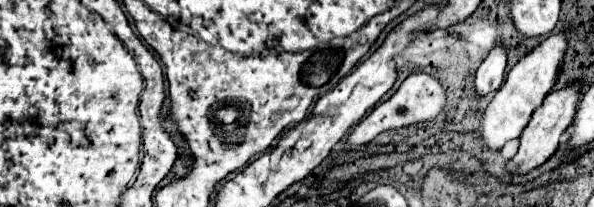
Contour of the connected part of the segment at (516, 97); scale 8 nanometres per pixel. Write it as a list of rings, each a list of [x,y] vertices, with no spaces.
[[[570,29],[550,35],[532,51],[528,51],[506,75],[504,85],[496,91],[494,99],[484,111],[482,117],[482,137],[484,143],[492,149],[502,149],[502,145],[514,137],[520,137],[524,125],[528,125],[536,107],[542,105],[544,97],[552,91],[556,77],[560,75],[560,61],[564,61],[564,49],[568,49],[568,37],[572,37]]]

